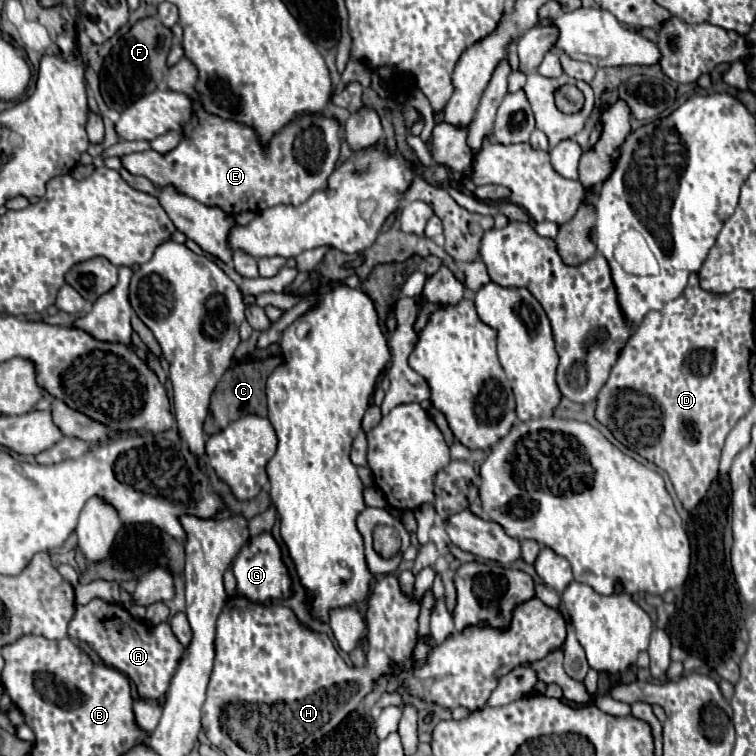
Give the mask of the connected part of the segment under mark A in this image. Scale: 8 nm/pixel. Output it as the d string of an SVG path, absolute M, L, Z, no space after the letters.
M96 598L86 606L76 606L76 614L68 626L68 634L72 638L88 642L106 664L114 666L130 680L134 680L142 698L164 702L168 682L172 680L172 674L176 672L178 660L184 652L182 644L174 638L166 622L160 626L144 626L142 622L134 620L122 606L108 604Z

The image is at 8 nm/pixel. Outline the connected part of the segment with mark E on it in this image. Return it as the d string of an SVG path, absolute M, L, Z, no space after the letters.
M198 106L198 116L194 114L192 120L184 126L184 138L172 152L168 152L166 156L160 156L154 150L128 154L128 156L122 156L122 166L130 174L146 176L156 186L172 184L182 194L188 194L190 198L200 200L206 206L220 206L226 214L236 216L244 210L260 212L260 210L266 210L266 208L278 206L278 204L298 206L298 204L306 202L316 190L326 188L326 180L332 174L332 170L338 162L338 154L340 154L340 136L338 134L340 134L340 126L332 116L308 114L308 116L296 118L290 124L286 124L282 128L282 132L270 140L268 148L262 150L258 136L252 128L212 116Z

